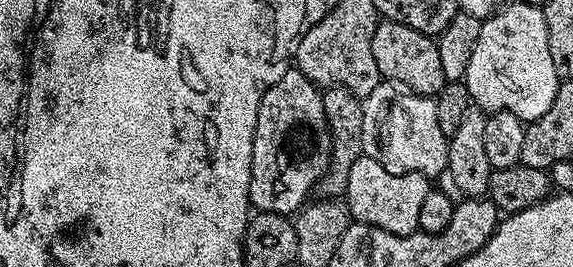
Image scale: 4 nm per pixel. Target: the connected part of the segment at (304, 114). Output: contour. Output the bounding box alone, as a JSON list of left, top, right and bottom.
[248,67,332,215]

